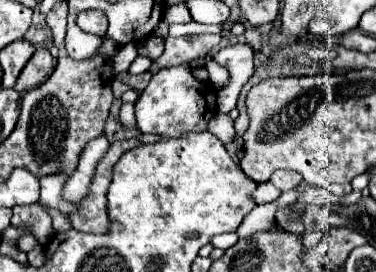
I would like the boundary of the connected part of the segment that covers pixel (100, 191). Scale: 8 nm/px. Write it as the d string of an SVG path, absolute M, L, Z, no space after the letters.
M124 139L124 141L116 141L110 145L108 153L98 161L96 165L96 173L92 177L92 185L86 193L86 197L82 197L76 203L76 211L68 215L70 225L76 231L84 231L84 233L104 233L110 225L108 217L106 217L106 189L110 185L112 179L112 167L114 163L130 149L136 149L144 145L138 139Z

